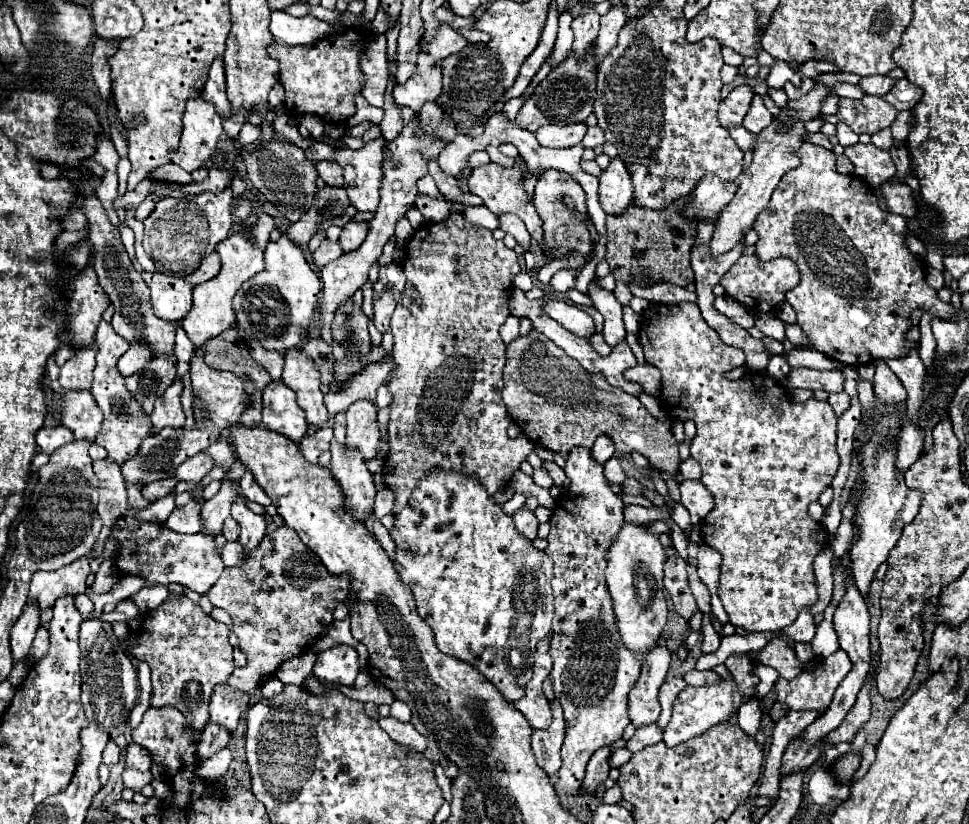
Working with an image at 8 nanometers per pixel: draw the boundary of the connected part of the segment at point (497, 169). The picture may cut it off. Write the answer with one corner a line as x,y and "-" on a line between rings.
485,164
481,168
475,168
467,180
469,184
469,190
471,194
479,196
483,200
483,204
493,212
493,214
515,214
519,216
529,234
533,236
533,240
543,248
543,228
541,228
541,218
533,206
533,200
527,196
525,188
523,188
523,170
519,166
511,166
511,168
505,168
505,166
499,166
499,164

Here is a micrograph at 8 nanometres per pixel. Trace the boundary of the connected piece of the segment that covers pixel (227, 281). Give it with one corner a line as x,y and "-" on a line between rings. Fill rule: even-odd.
259,214
257,224
253,226
253,240
255,242
249,242
243,234
235,232
235,234
227,236
227,240
217,244
217,252
219,252
221,262
223,262
221,272
213,280
195,286
195,290
193,290
193,308
181,320
181,326
185,328
185,332
191,338
195,348
201,348
209,338
215,338
223,330
235,326
235,312
233,312
233,304
231,304
233,296
241,288
243,282
247,282
251,276
255,276
257,272
261,272
265,268
263,252
265,252
265,246
269,242
269,232
273,228
275,228
275,220
267,214

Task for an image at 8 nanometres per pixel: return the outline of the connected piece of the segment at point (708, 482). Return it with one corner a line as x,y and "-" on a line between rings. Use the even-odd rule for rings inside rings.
679,302
679,304
651,304
643,314
641,314
641,322
639,322
639,344
643,346
645,352
645,360
647,364
653,364
659,372
661,372
661,408
667,412
669,418
675,418
679,422
687,422
693,420
697,426
697,434
691,442
691,456
699,462
703,476
701,482
703,486
713,494
715,498
715,508
709,512
709,516
703,520
701,524
701,532
703,532
703,540
707,546
715,548
721,552
723,556
723,564
721,564
721,582
719,582
719,598
723,600
723,608
729,616
729,622
733,626
743,628
745,632
777,632
783,630
785,626
793,624
799,610
805,606
813,606
817,602
817,588
815,588
815,574
813,574
813,560
815,556
823,550
825,542
827,542
827,530
809,518
807,514
807,506
811,502
815,502
821,492
825,488
831,486
831,480
835,478
837,470
839,470
839,456
835,450
835,442
837,442
837,418
831,410
831,406
827,402
819,402
815,398
809,398
807,402
791,402
785,388
773,380
767,378
767,374
745,374
739,380
727,380
725,374
737,366
745,366
745,356
739,348
727,346
713,328
707,326
707,322
701,316
701,310
697,304
693,302

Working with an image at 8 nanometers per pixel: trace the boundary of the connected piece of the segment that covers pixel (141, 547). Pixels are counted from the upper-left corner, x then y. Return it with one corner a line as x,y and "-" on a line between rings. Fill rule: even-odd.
129,484
127,486
127,512
121,516
113,528
109,538
117,540
121,548
117,550
115,566
119,568
121,576
139,576
145,578
145,586
155,586
155,584
183,584
197,594
205,594
221,576
223,572
223,560
217,552
217,544
211,536
201,536
201,534
177,534
169,530
163,522
141,522
135,518
136,514
151,504
145,496
141,496
143,484

